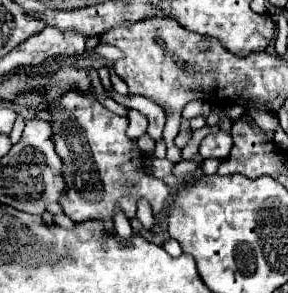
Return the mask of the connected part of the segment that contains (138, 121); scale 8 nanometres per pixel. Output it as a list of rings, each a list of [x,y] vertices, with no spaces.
[[[129,110],[129,128],[127,128],[127,138],[137,140],[139,136],[143,136],[147,132],[147,118],[137,112],[137,110]]]

